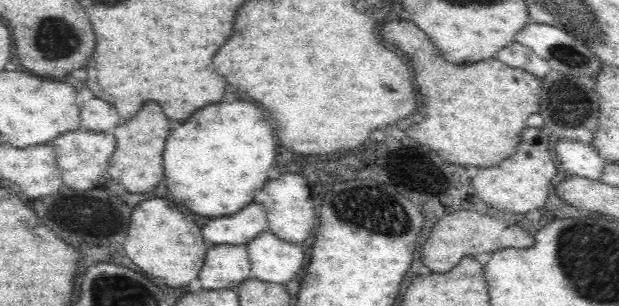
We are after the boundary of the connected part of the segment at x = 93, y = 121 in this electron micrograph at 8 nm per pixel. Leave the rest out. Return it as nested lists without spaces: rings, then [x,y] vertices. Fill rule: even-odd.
[[[93,98],[80,106],[81,122],[87,124],[87,129],[93,132],[111,133],[115,132],[119,124],[119,112],[115,106]]]

